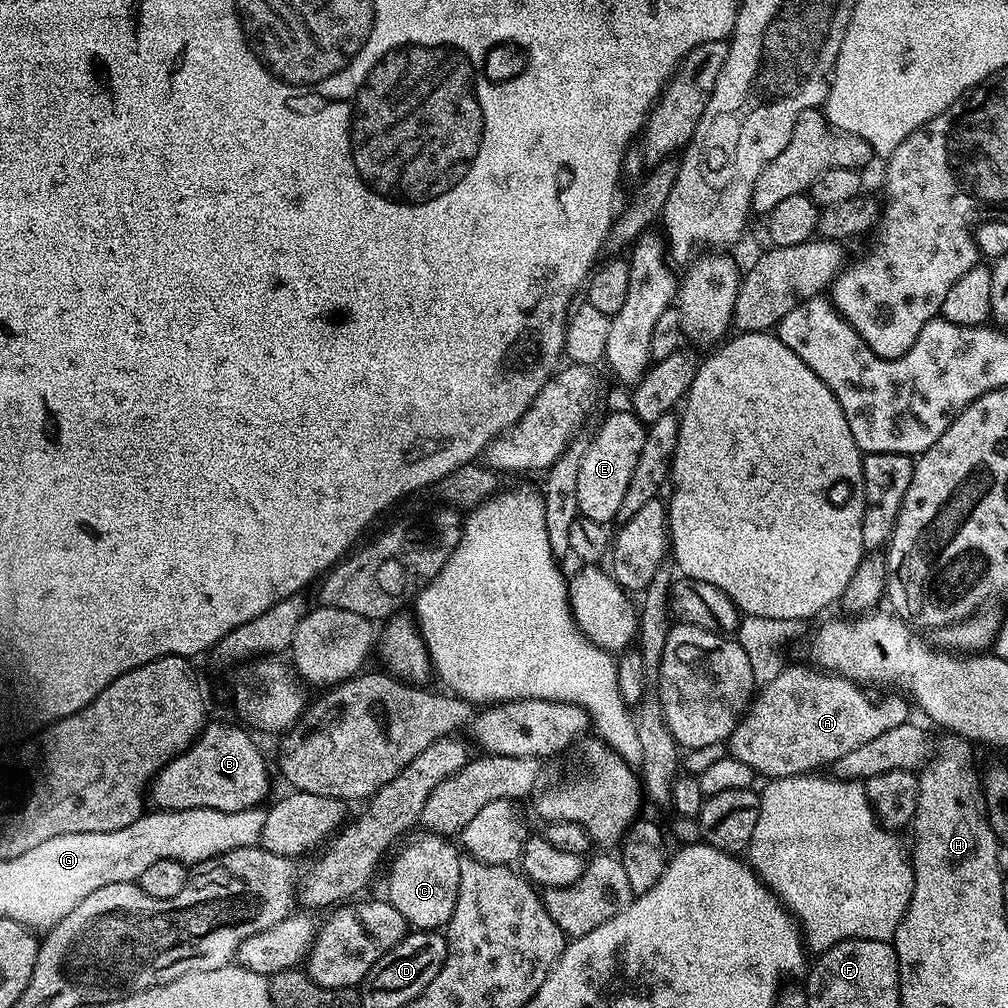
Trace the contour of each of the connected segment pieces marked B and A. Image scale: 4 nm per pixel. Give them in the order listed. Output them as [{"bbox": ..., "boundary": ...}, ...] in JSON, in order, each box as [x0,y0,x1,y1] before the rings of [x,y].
[{"bbox":[150,723,268,812],"boundary":[[[209,723],[200,737],[185,752],[156,773],[150,785],[150,800],[166,812],[209,808],[237,812],[259,808],[268,796],[268,764],[252,741],[253,733],[236,724]]]},{"bbox":[726,664,910,780],"boundary":[[[800,664],[793,668],[785,666],[774,682],[761,687],[726,741],[726,748],[731,756],[738,758],[738,762],[746,762],[753,773],[760,775],[761,772],[764,778],[781,780],[787,776],[807,776],[817,770],[827,769],[835,760],[842,758],[842,754],[850,754],[850,750],[871,742],[873,738],[878,738],[878,734],[886,734],[886,730],[894,726],[909,723],[910,704],[903,695],[892,694],[889,700],[875,704],[864,693],[867,691],[861,685],[815,666],[807,667],[803,668]]]}]

